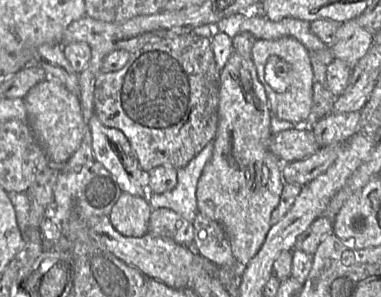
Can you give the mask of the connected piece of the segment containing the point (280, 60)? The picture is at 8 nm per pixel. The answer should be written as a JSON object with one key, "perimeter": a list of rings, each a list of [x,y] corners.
{"perimeter":[[[293,37],[256,40],[250,59],[264,87],[271,114],[295,125],[308,126],[312,107],[313,71],[306,47]]]}

